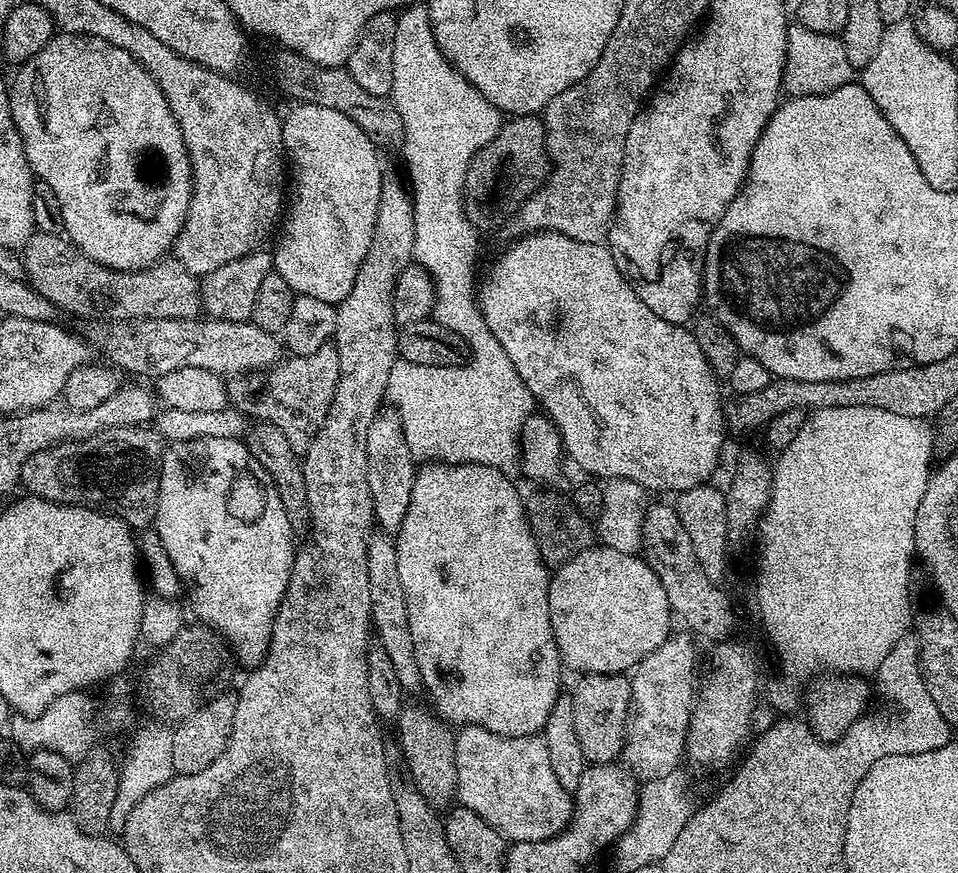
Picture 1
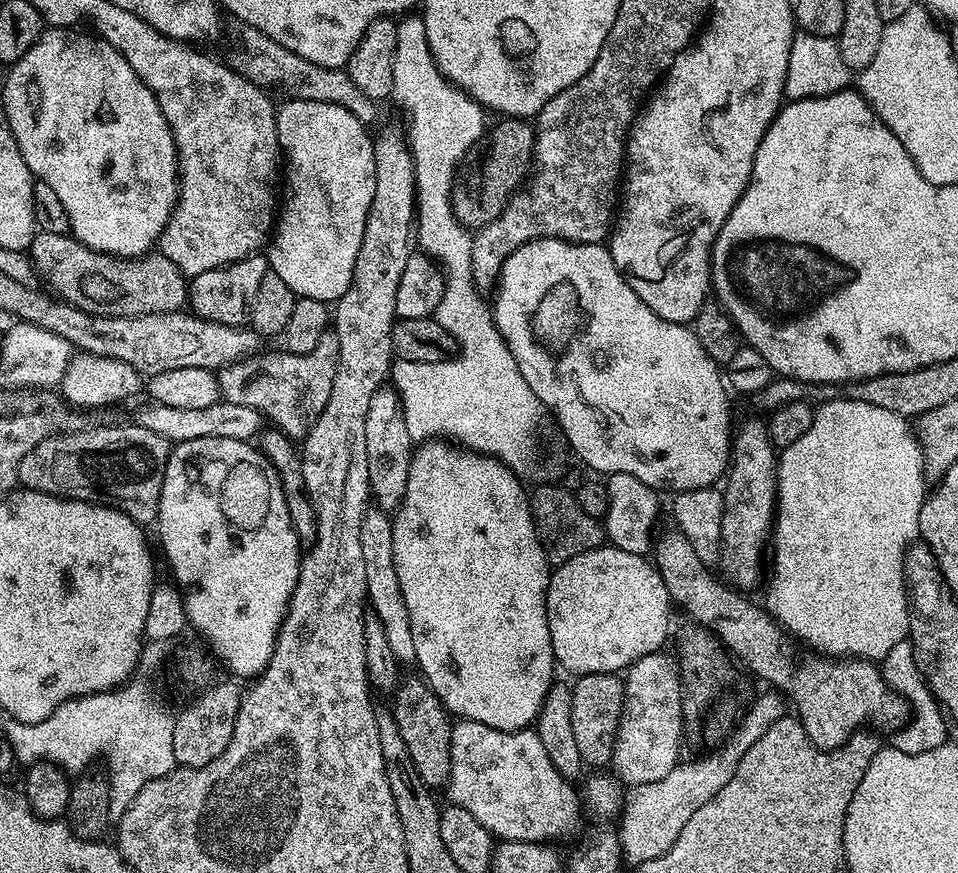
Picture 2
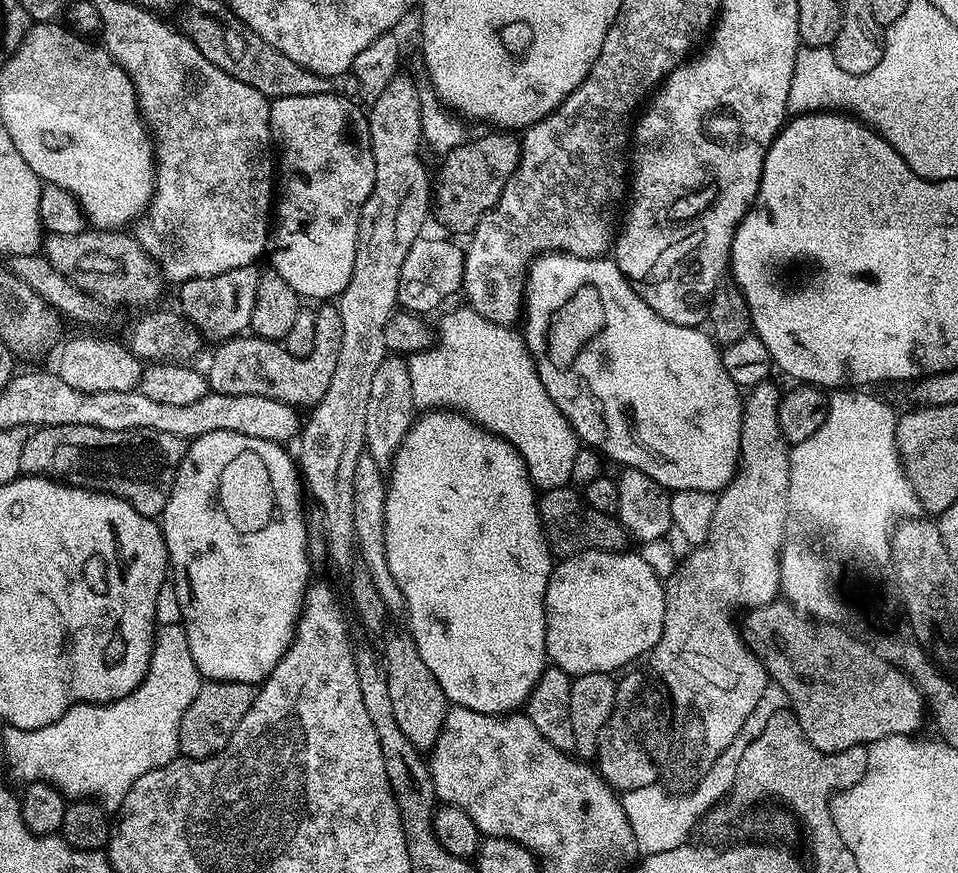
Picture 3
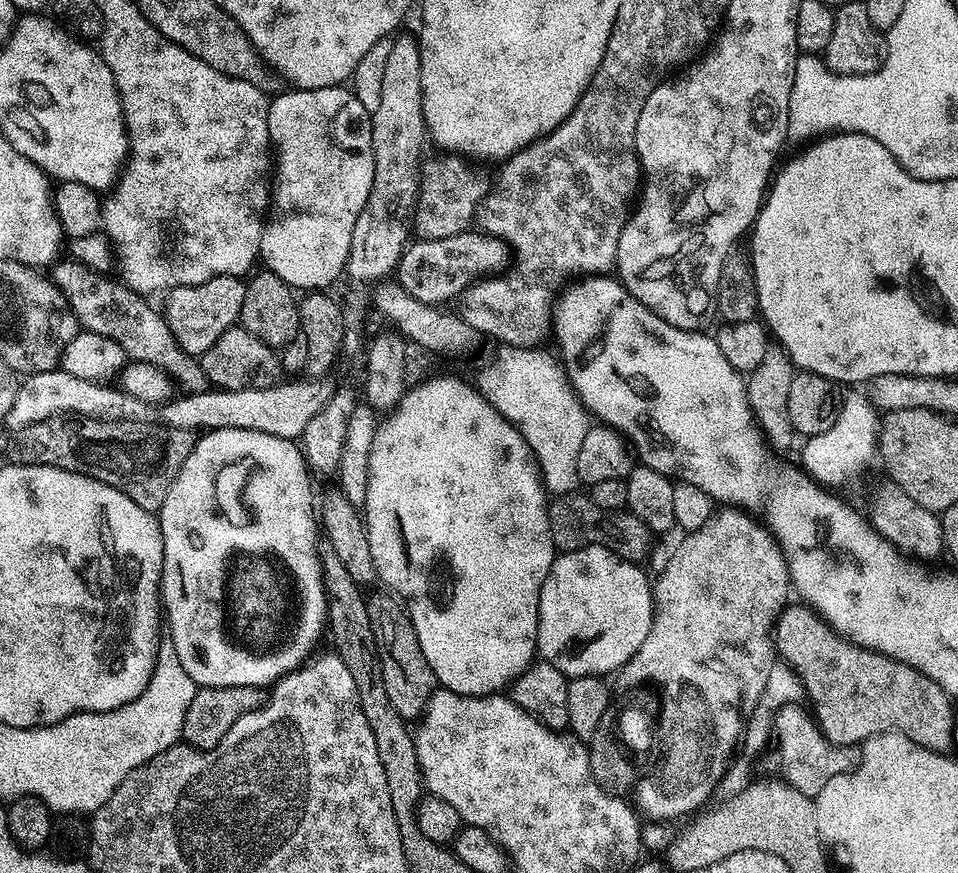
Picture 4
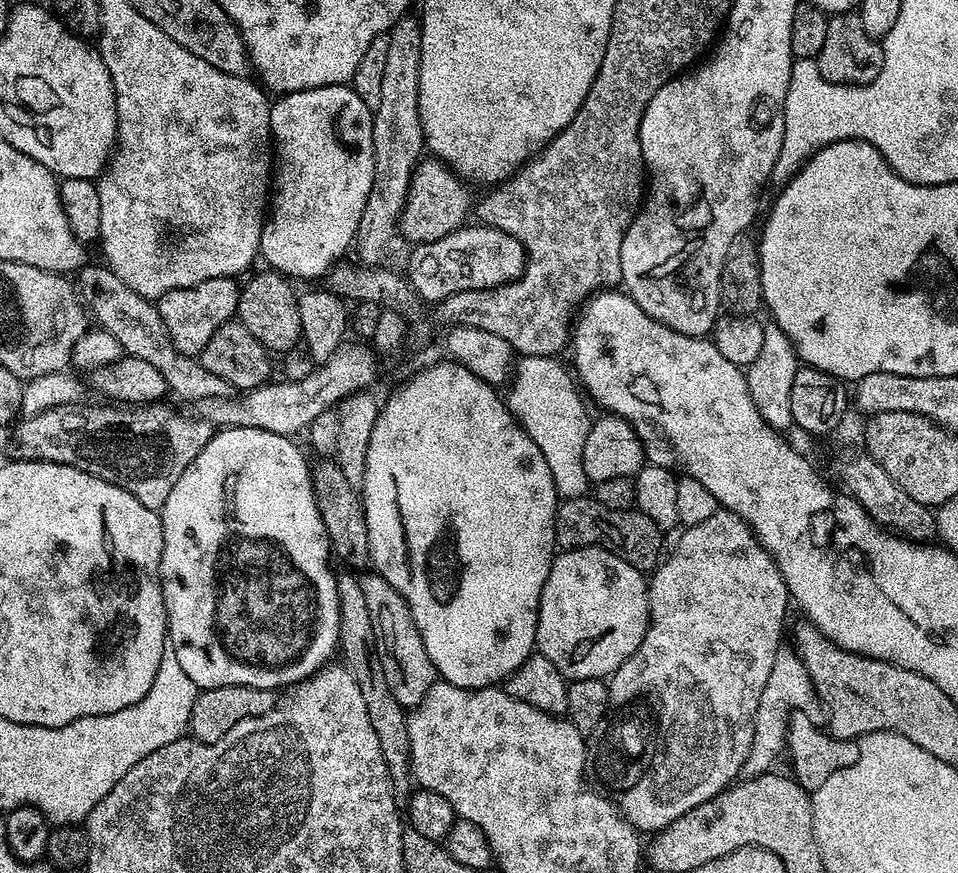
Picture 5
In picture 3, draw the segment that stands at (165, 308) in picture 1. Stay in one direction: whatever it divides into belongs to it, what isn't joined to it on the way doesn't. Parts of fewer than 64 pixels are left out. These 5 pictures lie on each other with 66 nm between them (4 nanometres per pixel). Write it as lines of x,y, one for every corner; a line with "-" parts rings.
85,230
78,234
48,234
42,240
42,254
52,263
55,272
60,272
74,286
82,289
87,296
93,296
101,304
117,306
125,304
128,308
144,308
152,304
166,287
166,281
160,275
156,264
142,250
135,235
125,234
120,230

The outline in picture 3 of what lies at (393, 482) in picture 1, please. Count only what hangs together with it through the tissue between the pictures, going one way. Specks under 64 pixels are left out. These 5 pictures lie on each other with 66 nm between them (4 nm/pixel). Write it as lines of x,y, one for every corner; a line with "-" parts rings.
395,354
389,355
374,373
370,385
370,399
366,402
366,434
364,442
366,455
374,460
381,470
392,467
392,459
406,438
409,428
414,423
414,405
410,374
407,373
407,359

